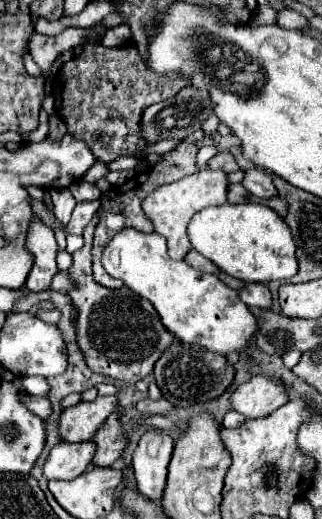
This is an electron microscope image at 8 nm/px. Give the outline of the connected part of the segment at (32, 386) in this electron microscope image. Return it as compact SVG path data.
M28 376L28 378L22 378L24 382L24 388L28 394L32 396L42 396L42 398L50 398L50 384L46 378L40 378L40 376Z

